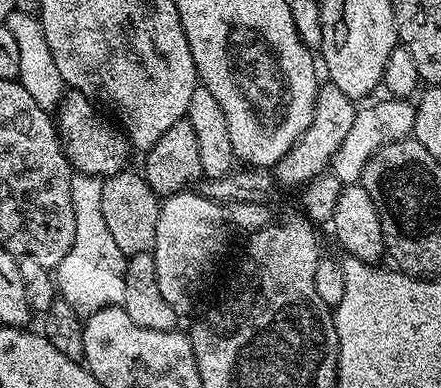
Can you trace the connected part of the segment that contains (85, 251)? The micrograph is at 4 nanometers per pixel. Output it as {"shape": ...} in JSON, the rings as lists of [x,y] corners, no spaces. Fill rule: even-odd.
{"shape":[[[72,176],[73,215],[77,219],[77,227],[73,235],[73,247],[69,247],[69,255],[65,255],[65,259],[61,259],[57,267],[58,296],[83,315],[95,313],[107,305],[119,305],[123,300],[123,272],[127,263],[125,254],[121,247],[117,247],[117,243],[113,243],[113,235],[109,235],[109,227],[105,224],[105,218],[101,216],[102,186],[103,182],[98,177]]]}

